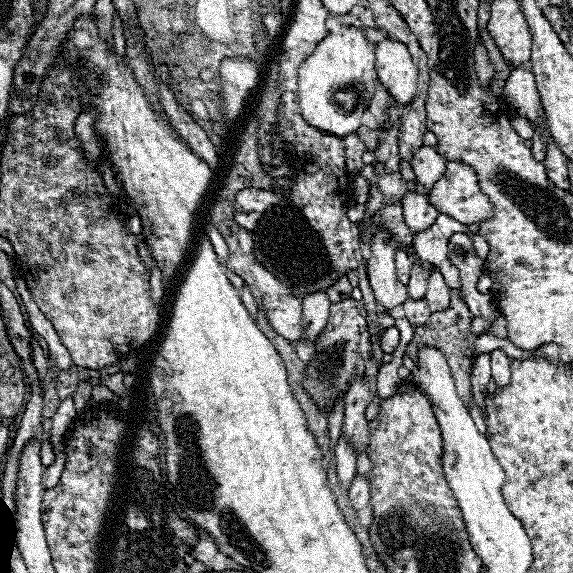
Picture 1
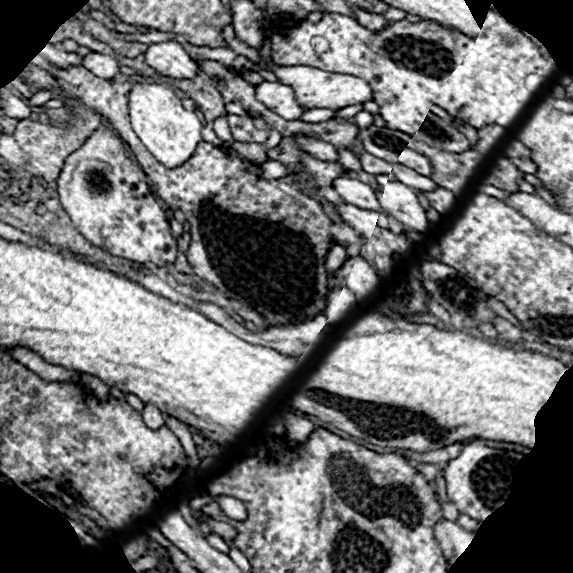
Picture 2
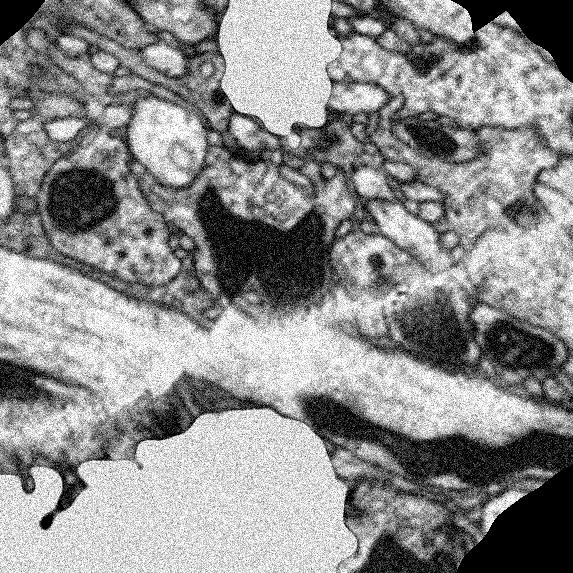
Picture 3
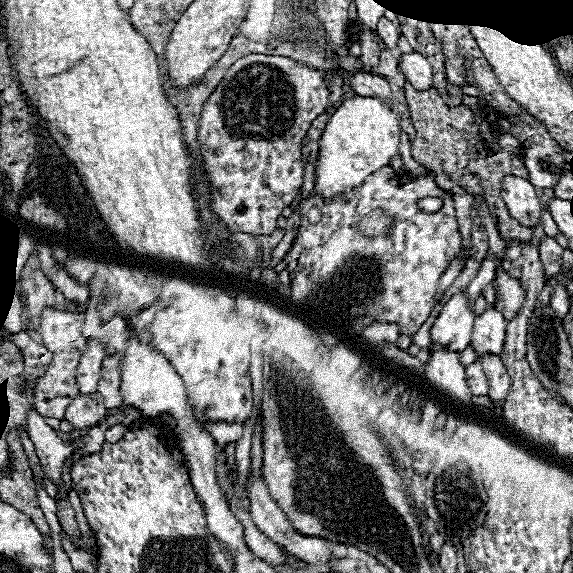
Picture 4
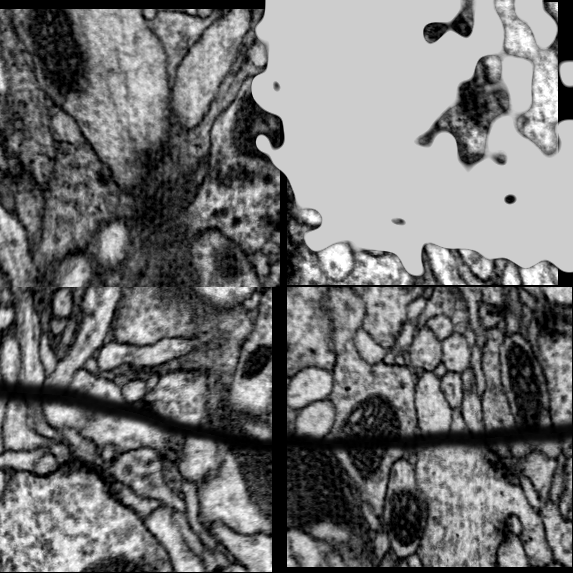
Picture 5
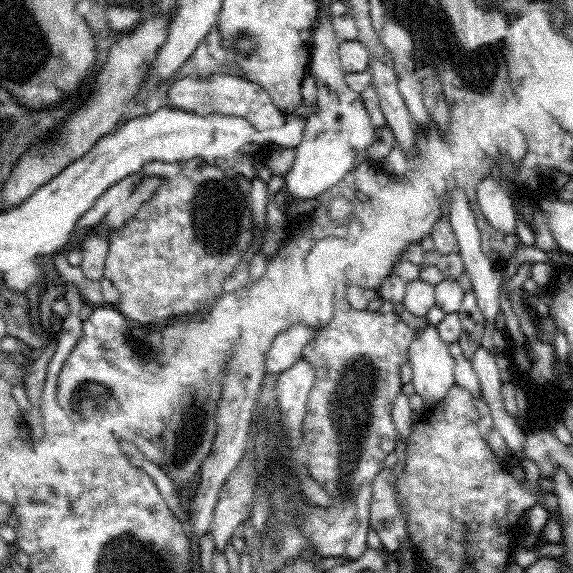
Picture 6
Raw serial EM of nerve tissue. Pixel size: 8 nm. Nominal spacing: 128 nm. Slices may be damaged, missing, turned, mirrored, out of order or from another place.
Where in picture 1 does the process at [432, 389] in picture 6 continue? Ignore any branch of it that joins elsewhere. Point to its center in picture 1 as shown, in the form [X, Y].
[390, 293]

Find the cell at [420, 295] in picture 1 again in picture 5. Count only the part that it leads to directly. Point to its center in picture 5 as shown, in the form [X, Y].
[472, 409]

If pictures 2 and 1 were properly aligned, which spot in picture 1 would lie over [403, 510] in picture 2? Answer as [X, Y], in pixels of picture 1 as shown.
[132, 561]

